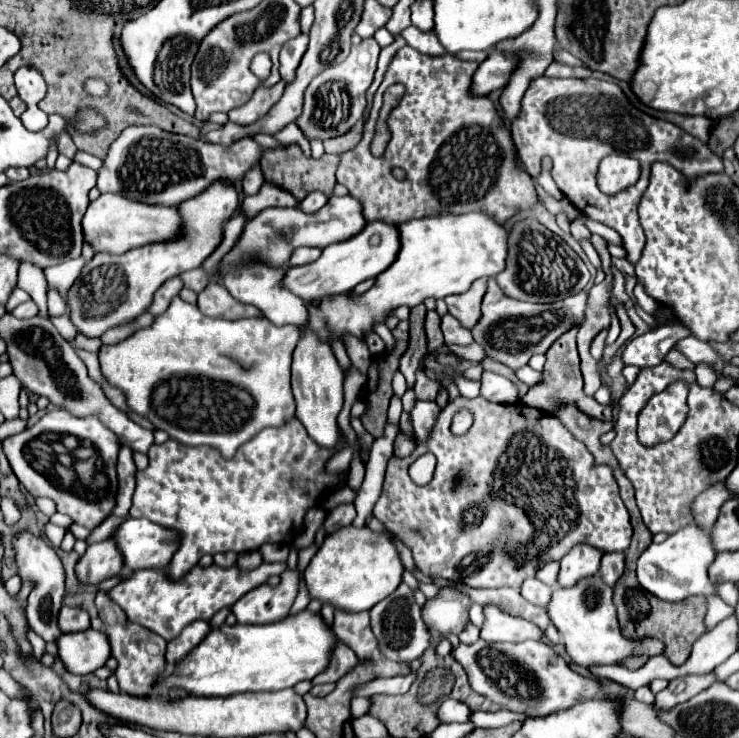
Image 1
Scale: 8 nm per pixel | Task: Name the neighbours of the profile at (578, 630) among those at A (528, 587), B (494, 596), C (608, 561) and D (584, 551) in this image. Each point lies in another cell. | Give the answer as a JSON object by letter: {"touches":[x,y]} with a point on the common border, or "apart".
{"A":{"touches":[550,597]},"B":{"touches":[547,615]},"C":{"touches":[604,581]},"D":{"touches":[578,580]}}

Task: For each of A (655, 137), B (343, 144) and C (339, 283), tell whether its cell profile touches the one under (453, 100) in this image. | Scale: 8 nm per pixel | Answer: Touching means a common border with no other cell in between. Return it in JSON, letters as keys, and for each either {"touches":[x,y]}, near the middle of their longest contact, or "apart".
{"A":{"touches":[513,141]},"B":{"touches":[358,142]},"C":{"touches":[384,221]}}

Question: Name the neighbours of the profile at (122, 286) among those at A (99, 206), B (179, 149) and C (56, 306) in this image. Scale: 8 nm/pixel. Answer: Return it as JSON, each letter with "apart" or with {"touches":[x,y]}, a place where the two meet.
{"A":{"touches":[149,242]},"B":{"touches":[206,189]},"C":{"touches":[66,306]}}

